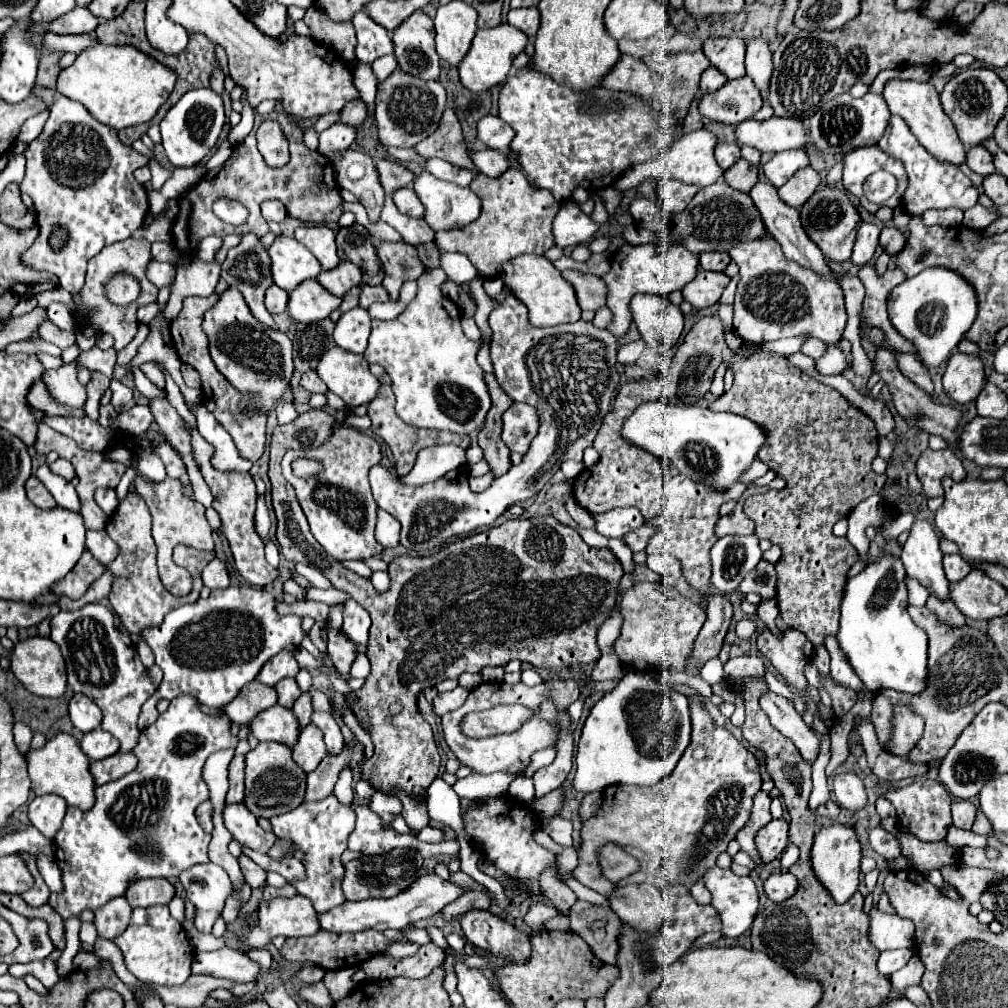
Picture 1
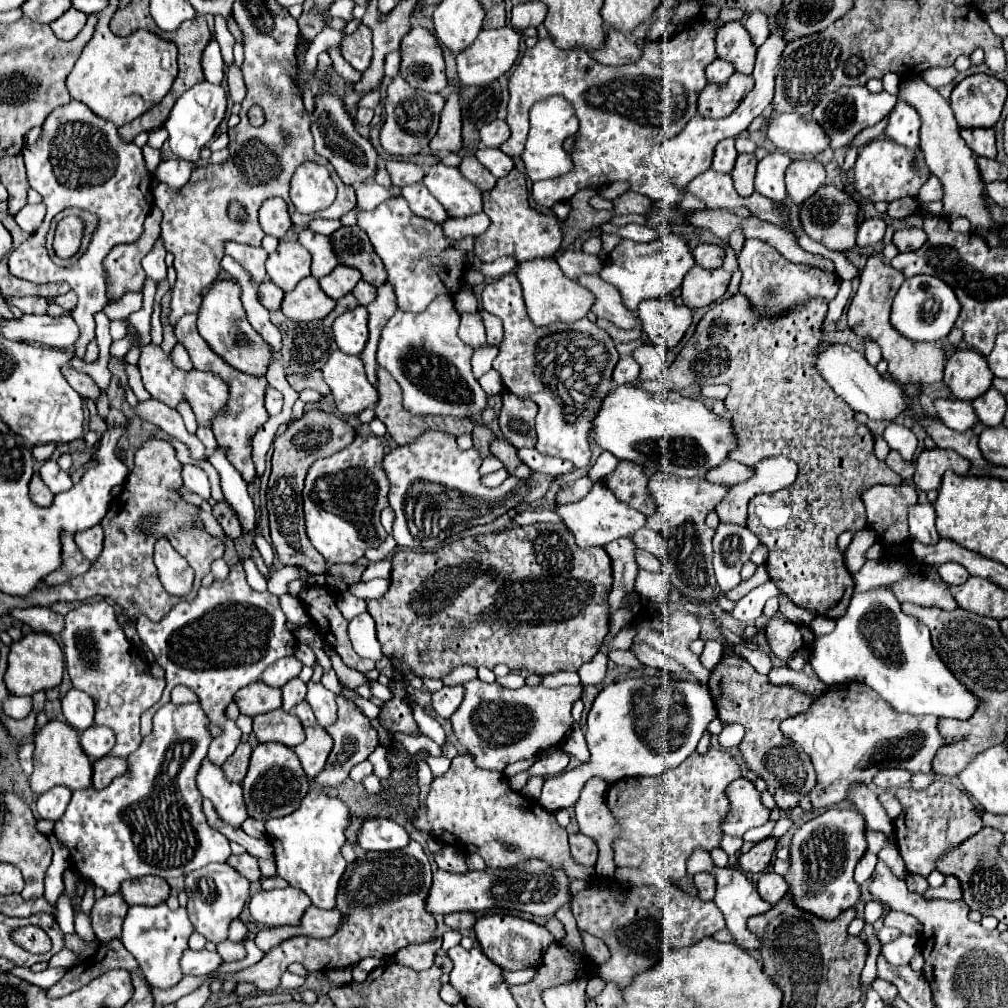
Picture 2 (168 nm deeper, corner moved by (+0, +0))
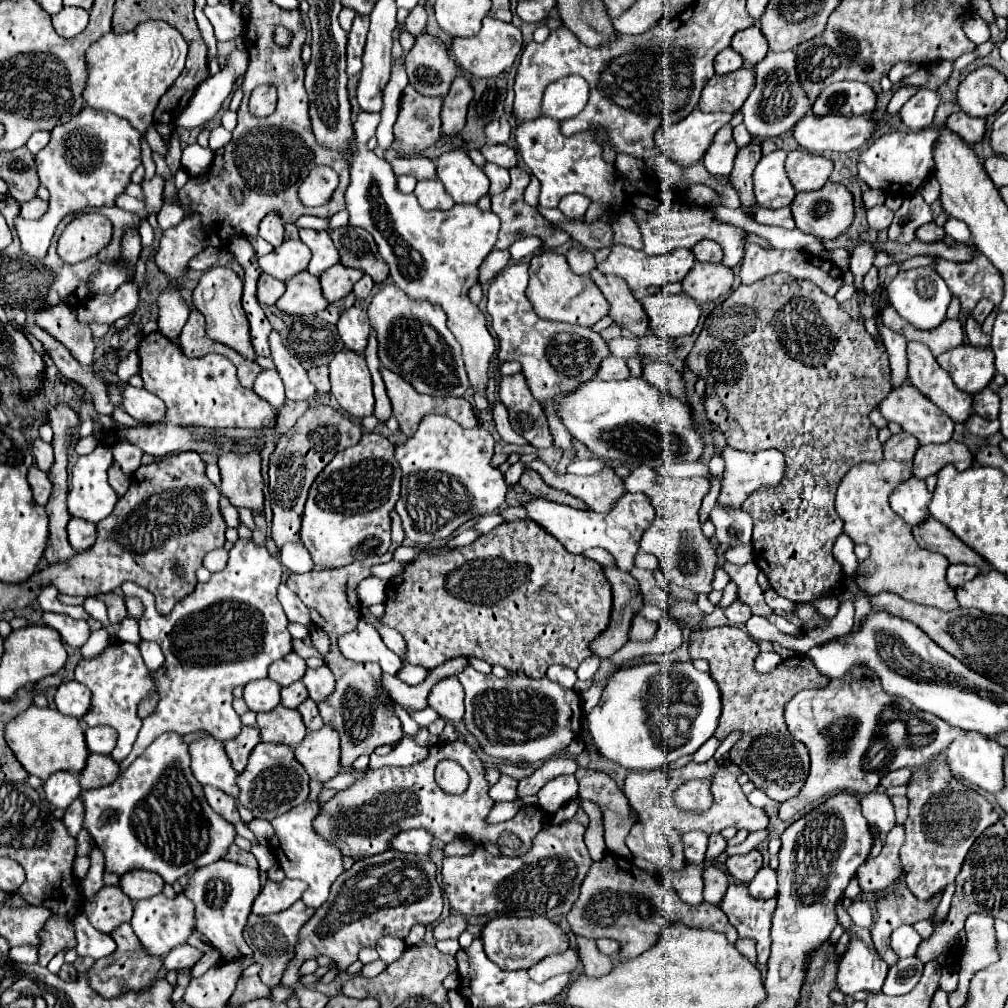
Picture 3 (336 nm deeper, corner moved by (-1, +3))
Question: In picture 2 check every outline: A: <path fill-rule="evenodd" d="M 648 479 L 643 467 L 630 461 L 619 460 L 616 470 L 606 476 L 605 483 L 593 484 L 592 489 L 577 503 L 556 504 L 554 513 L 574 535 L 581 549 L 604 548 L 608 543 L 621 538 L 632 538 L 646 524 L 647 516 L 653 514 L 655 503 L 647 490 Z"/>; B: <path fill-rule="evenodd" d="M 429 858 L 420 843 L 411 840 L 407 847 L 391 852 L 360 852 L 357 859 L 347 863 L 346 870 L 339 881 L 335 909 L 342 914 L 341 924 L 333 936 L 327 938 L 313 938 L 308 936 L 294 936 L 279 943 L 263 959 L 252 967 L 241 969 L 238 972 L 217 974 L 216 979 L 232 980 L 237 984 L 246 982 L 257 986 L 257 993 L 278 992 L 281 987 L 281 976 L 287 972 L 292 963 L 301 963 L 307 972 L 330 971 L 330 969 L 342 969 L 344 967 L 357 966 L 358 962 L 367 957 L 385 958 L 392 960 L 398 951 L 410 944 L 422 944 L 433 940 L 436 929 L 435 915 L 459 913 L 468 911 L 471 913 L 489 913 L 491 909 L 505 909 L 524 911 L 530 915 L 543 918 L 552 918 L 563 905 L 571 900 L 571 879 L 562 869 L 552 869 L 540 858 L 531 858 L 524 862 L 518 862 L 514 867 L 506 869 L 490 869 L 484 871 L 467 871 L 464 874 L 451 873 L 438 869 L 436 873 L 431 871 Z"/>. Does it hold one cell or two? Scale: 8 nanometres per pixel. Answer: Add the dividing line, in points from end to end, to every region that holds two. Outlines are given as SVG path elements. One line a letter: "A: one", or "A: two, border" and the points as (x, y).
A: two, border (604, 484), (620, 499), (647, 515)
B: two, border (433, 873), (432, 885), (425, 899), (425, 908), (434, 915)

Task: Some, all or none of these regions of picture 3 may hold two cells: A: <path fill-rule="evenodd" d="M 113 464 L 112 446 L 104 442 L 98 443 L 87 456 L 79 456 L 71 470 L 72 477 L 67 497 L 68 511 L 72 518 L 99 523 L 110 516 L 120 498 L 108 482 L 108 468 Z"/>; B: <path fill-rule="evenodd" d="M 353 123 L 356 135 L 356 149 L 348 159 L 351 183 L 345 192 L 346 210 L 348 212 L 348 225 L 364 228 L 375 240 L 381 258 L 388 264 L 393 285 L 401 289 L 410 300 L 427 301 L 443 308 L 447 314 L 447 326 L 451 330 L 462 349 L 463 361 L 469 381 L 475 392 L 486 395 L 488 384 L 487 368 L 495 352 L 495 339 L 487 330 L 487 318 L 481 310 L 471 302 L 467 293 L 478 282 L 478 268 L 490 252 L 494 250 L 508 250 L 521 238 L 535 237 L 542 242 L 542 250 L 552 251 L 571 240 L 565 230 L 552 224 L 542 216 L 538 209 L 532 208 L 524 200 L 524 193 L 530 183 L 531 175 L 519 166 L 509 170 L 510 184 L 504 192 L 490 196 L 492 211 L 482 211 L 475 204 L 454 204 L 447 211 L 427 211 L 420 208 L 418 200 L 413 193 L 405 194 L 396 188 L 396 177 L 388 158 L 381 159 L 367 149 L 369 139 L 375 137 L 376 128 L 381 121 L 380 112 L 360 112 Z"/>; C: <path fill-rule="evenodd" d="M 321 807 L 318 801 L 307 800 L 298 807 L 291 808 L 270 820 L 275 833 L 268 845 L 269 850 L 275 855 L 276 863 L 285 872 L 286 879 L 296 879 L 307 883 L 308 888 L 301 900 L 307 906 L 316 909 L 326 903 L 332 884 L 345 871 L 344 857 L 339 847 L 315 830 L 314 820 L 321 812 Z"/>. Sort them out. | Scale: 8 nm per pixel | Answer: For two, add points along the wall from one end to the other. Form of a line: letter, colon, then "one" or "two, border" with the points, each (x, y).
A: one
B: two, border (493, 210), (499, 219), (499, 229), (493, 245), (494, 248)
C: one

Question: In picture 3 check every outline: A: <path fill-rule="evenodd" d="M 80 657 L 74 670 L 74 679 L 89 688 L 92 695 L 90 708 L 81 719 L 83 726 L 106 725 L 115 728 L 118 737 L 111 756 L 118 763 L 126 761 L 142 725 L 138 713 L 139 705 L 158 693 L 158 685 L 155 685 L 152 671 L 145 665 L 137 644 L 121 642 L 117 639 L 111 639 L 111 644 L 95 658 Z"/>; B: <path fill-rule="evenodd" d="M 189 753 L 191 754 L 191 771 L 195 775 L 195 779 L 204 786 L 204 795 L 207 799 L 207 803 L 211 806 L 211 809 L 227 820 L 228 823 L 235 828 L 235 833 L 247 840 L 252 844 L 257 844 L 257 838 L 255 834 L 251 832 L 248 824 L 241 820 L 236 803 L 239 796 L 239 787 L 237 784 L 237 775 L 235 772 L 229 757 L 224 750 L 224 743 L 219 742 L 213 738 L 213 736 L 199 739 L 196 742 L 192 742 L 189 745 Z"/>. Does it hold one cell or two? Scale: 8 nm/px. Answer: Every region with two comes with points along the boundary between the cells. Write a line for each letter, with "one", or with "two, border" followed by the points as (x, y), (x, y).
A: one
B: two, border (204, 787), (216, 787), (236, 801)

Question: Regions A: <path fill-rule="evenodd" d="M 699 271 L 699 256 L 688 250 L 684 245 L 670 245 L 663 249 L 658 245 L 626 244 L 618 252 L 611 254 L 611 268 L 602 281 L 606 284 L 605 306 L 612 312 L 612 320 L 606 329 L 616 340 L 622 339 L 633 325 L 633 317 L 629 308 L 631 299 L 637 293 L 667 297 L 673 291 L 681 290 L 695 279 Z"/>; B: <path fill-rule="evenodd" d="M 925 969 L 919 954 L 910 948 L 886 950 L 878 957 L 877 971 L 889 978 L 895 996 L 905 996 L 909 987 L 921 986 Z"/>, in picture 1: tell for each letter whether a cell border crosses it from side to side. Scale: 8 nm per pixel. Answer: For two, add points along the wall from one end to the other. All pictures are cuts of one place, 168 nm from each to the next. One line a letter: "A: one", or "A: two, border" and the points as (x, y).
A: one
B: two, border (916, 953), (902, 966), (889, 978)

